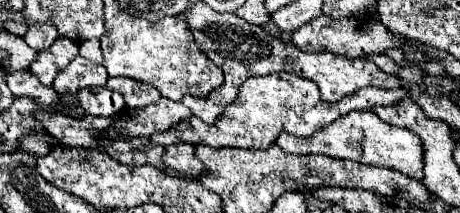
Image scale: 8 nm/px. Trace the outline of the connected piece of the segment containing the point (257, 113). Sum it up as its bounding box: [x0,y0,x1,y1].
[151,73,407,149]

